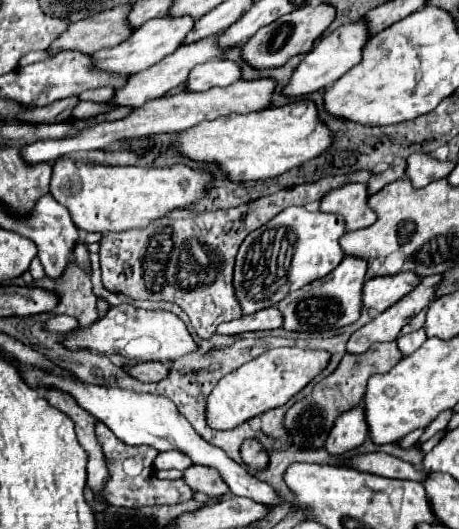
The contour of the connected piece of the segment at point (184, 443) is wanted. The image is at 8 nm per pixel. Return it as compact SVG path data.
M19 365L23 379L31 385L31 387L41 387L41 385L49 385L49 387L57 387L61 391L67 391L75 397L75 401L87 409L95 419L99 421L107 421L109 429L125 443L129 445L151 445L157 451L181 451L185 455L191 457L193 463L199 465L207 465L211 469L217 469L221 479L229 485L233 495L239 497L249 497L257 503L279 503L279 495L263 481L255 479L253 475L249 475L239 463L235 463L223 449L217 449L215 445L209 445L191 425L189 421L175 409L175 405L161 397L161 395L149 395L149 393L133 393L133 391L125 391L125 389L111 389L111 387L99 387L99 385L87 385L83 381L61 381L57 377L49 377L49 373L41 373L39 369L25 369L25 365Z

